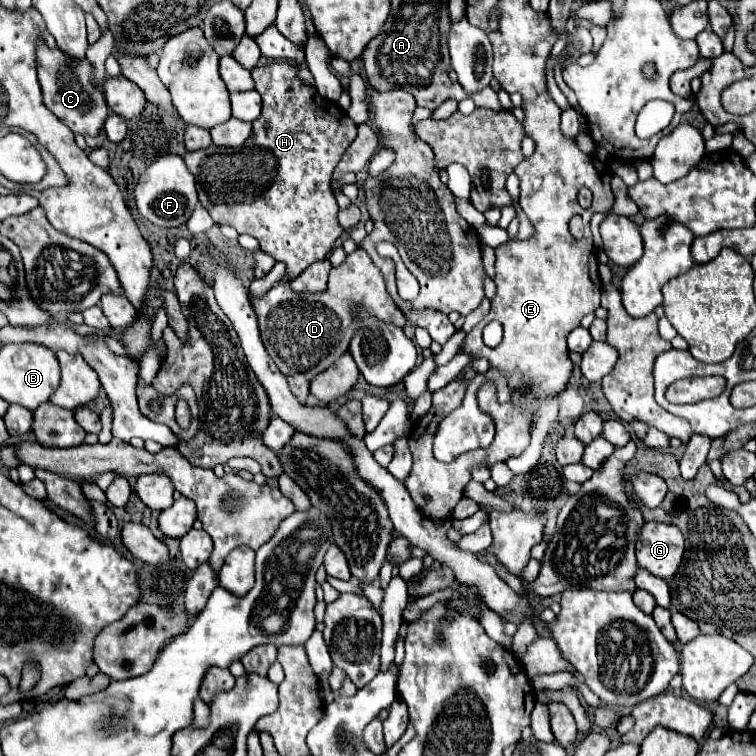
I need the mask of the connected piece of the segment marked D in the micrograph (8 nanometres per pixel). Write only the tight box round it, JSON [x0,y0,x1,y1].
[252,248,406,404]

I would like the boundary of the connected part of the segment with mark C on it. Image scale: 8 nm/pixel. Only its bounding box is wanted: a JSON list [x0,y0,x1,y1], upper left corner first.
[38,40,108,136]

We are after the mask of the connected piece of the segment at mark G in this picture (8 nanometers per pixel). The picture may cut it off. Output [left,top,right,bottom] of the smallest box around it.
[636,522,684,580]

